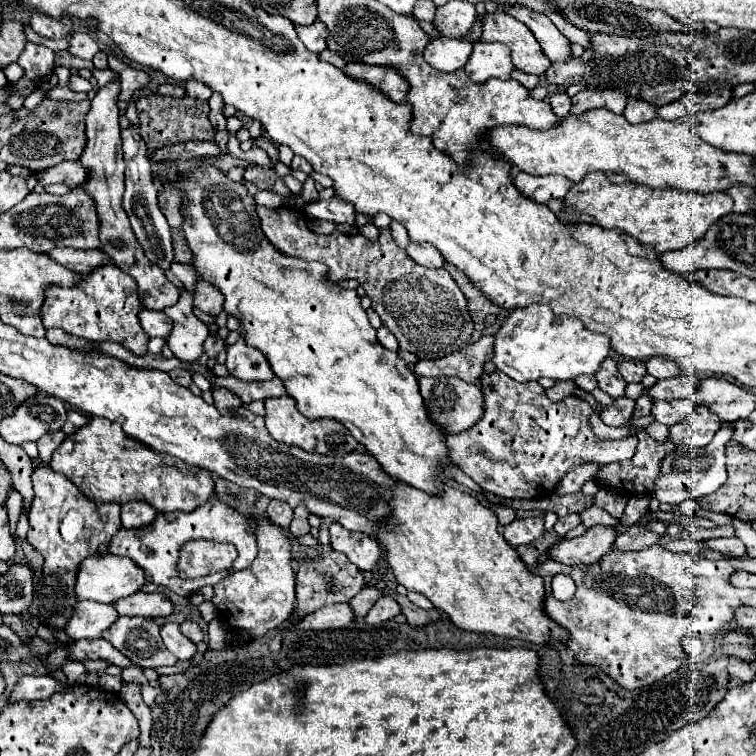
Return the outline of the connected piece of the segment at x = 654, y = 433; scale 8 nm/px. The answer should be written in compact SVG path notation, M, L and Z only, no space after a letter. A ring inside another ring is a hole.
M653 422L649 428L645 428L647 434L659 442L665 442L669 440L669 428L665 424L659 424L659 422Z

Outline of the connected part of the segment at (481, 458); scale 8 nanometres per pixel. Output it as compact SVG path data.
M495 370L491 374L481 376L481 390L485 396L485 416L473 428L449 434L447 446L451 452L451 460L459 466L471 480L475 480L483 490L493 492L501 498L543 498L549 496L559 484L561 476L583 462L597 462L599 466L619 460L629 460L637 448L637 436L627 436L621 440L601 440L591 432L589 416L591 406L577 398L569 396L561 402L551 402L539 382L515 382L507 374Z

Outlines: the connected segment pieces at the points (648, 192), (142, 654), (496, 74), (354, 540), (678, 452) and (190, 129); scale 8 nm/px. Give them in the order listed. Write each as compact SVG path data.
M591 172L589 176L585 176L585 180L573 184L571 192L565 198L565 204L569 208L591 214L599 226L619 228L643 244L653 244L655 252L663 254L669 250L685 248L699 240L715 220L731 212L733 198L725 192L701 194L675 188L653 190L637 182L615 184L607 178L605 172Z
M119 616L119 620L103 632L103 638L141 668L173 666L177 658L165 648L159 628L161 626L149 618Z
M475 42L469 62L465 66L467 76L473 82L485 82L489 78L511 78L513 62L509 60L509 48L505 44Z
M331 524L329 534L331 534L331 548L345 554L361 572L377 570L375 566L381 558L381 548L371 536L349 532L341 528L341 524Z
M723 422L709 446L697 448L697 450L677 446L673 452L669 452L661 460L661 472L659 472L659 478L655 480L657 500L667 502L671 506L677 506L677 504L681 504L689 498L697 500L697 498L703 498L707 494L713 494L727 480L727 468L725 468L725 460L723 460L723 446L725 446L727 440L731 439L733 431L733 423Z
M147 94L141 96L137 102L137 112L141 120L141 136L149 150L179 144L189 140L213 140L215 128L209 122L209 104L191 96L175 98L175 96L161 96L161 94Z

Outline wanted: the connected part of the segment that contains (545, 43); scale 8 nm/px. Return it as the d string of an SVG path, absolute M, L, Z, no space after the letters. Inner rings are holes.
M503 8L513 18L525 22L525 26L535 34L541 44L545 56L551 62L567 62L571 60L571 42L555 28L555 24L547 16L537 16L537 12L529 12L529 8Z

